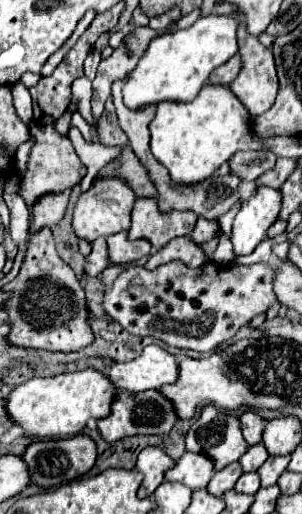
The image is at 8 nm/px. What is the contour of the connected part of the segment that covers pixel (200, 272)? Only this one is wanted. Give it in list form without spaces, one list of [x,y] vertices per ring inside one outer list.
[[[167,263],[157,267],[155,271],[147,271],[145,267],[129,267],[125,269],[111,289],[105,291],[103,311],[117,321],[125,331],[133,335],[151,335],[163,341],[169,347],[193,349],[199,353],[215,349],[219,343],[229,341],[245,323],[249,323],[255,315],[265,313],[277,297],[273,293],[273,269],[265,263],[259,265],[231,265],[231,263],[213,263],[213,273],[207,265],[199,269],[191,269],[183,263]]]

